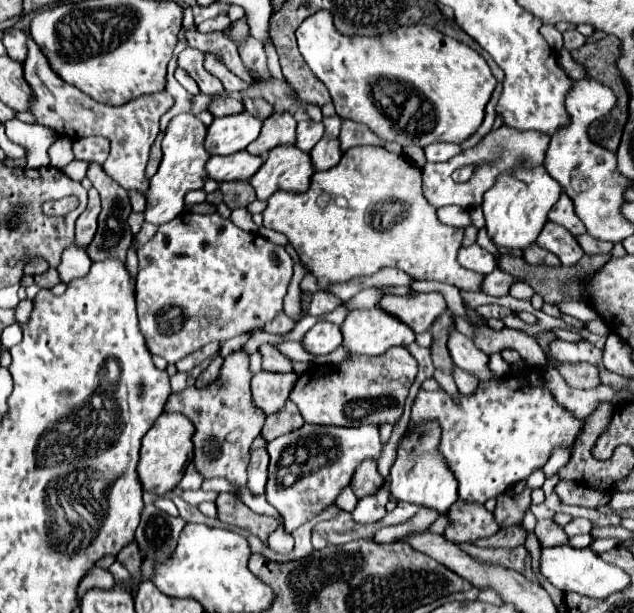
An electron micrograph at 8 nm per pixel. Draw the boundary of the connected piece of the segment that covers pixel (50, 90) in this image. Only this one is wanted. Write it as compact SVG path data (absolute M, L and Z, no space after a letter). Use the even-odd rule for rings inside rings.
M24 29L26 43L28 43L28 57L24 61L24 77L28 85L32 87L34 101L30 107L30 113L36 117L36 121L44 127L54 129L58 135L66 137L90 137L90 135L100 135L110 139L110 155L108 161L104 161L104 171L112 177L120 187L126 191L140 191L144 197L150 187L150 179L146 179L146 163L148 155L158 131L160 131L160 117L174 105L174 99L162 91L154 93L154 97L138 97L126 105L120 107L110 107L94 101L80 89L68 85L62 81L56 73L52 73L44 53L38 49L30 33ZM80 129L80 135L78 135Z

